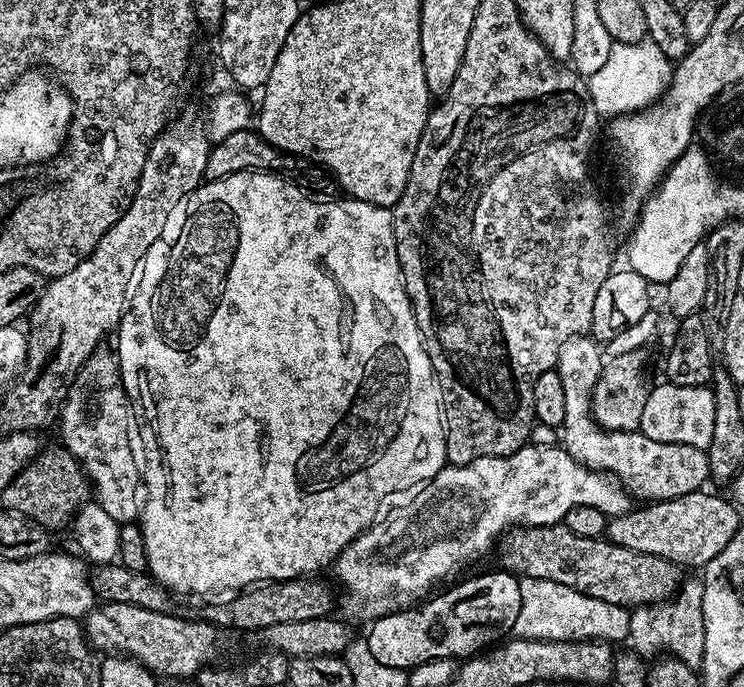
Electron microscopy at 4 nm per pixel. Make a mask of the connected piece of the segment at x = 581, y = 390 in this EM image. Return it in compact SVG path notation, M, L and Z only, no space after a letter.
M591 335L575 336L562 346L556 363L556 373L562 378L566 401L566 418L562 425L562 447L569 452L580 464L592 468L595 472L603 472L609 476L615 476L623 484L624 489L633 497L642 496L645 501L669 500L678 498L682 494L699 492L709 483L707 451L694 446L678 446L670 442L654 442L654 438L646 438L639 430L635 432L608 432L596 423L592 416L592 395L594 386L598 382L600 372L603 370L605 361L600 360L602 348Z

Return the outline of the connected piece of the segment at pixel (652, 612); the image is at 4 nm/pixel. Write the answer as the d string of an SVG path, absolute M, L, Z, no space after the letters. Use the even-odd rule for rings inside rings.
M685 579L677 588L675 596L664 600L661 604L644 604L640 608L631 609L630 630L628 640L637 655L643 658L656 658L661 654L678 657L691 668L699 669L704 661L704 615L702 614L703 579Z

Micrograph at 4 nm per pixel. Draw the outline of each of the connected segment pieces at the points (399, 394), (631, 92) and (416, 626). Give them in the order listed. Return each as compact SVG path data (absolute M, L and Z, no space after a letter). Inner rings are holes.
M249 170L249 171L246 171L246 172L239 172L239 173L238 173L238 174L230 174L230 175L229 175L229 176L224 176L224 177L222 177L222 178L221 178L221 180L208 180L208 181L207 181L207 182L204 182L204 183L201 183L201 185L200 185L200 187L198 187L198 188L195 188L195 189L194 189L194 191L192 191L192 192L191 192L191 194L190 194L190 195L189 195L189 196L186 196L186 197L185 197L185 198L184 198L184 200L183 200L183 201L182 201L182 202L178 202L178 206L174 206L174 210L170 210L170 218L166 218L166 226L162 226L162 234L158 234L158 238L157 238L157 239L156 239L156 241L155 241L155 242L154 242L154 246L150 246L150 250L146 250L146 254L145 254L145 255L144 255L144 258L143 258L143 260L141 260L141 261L140 261L140 263L139 263L139 265L138 265L138 275L137 275L137 276L136 276L136 277L135 277L135 280L134 280L134 291L133 291L133 292L132 292L132 293L131 293L131 296L130 296L130 307L129 307L129 308L128 308L128 309L127 309L127 311L125 311L125 314L124 314L124 317L123 317L123 318L121 318L121 320L120 320L120 326L119 326L119 329L118 329L118 335L117 335L117 336L116 336L116 337L115 337L115 340L116 340L116 339L117 339L117 340L116 340L116 345L114 345L114 351L115 351L115 354L116 354L116 359L117 359L117 360L119 360L119 362L120 362L120 377L121 377L121 378L122 378L122 382L123 382L123 383L124 383L124 391L125 391L125 392L127 392L127 393L129 393L129 394L134 394L134 404L135 404L135 407L136 407L136 408L137 408L137 409L138 409L138 419L139 419L139 422L140 422L140 437L141 437L141 438L142 438L142 446L143 446L143 447L144 447L144 451L143 451L143 453L142 453L142 488L143 488L143 491L144 491L144 492L145 492L145 493L146 493L146 495L145 495L145 496L144 496L144 497L143 497L143 500L142 500L142 511L141 511L141 513L140 513L140 515L139 515L139 517L138 517L138 523L139 523L139 526L140 526L140 529L141 529L141 530L142 530L142 534L143 534L143 535L144 535L144 537L145 537L145 538L146 538L146 558L147 558L147 559L148 559L148 572L149 572L149 573L151 573L151 575L153 575L153 576L155 576L155 578L156 578L156 580L157 580L157 582L159 582L159 583L160 583L160 584L163 584L163 585L165 585L165 586L170 586L170 588L171 588L171 591L172 591L172 592L173 592L173 593L176 593L176 594L179 594L179 592L220 592L220 591L222 591L222 592L224 592L224 591L225 591L225 592L224 592L224 593L227 593L227 592L228 592L228 591L229 591L229 590L243 590L243 589L245 589L245 588L247 588L247 587L249 587L249 586L251 586L251 585L253 585L253 584L263 584L263 583L264 583L264 581L266 581L266 580L295 580L295 579L297 579L297 578L304 578L304 577L307 577L307 576L308 576L308 575L309 575L309 574L316 574L316 573L319 573L319 572L316 572L316 571L318 571L318 570L319 570L319 568L324 568L324 567L326 567L326 566L327 566L327 564L328 564L328 567L329 567L329 565L331 565L331 564L332 564L332 563L333 563L333 561L335 561L335 559L336 559L336 557L337 557L337 556L339 556L339 555L340 555L340 552L341 552L341 551L342 551L342 550L343 550L343 549L344 549L344 548L345 548L345 547L346 547L346 546L350 546L350 542L354 542L354 538L358 538L358 534L362 534L362 533L363 533L363 532L365 532L365 530L367 530L367 529L368 529L368 525L369 525L369 524L371 524L371 523L373 523L373 521L375 521L375 520L376 520L376 519L377 519L377 516L378 516L378 513L379 513L379 512L380 512L380 511L381 511L381 508L380 508L380 503L382 503L382 502L383 502L383 500L384 500L384 499L386 499L386 498L387 498L387 496L392 496L392 495L394 495L394 494L395 494L395 492L404 492L404 491L406 491L406 490L407 490L407 488L412 488L412 487L413 487L413 488L412 488L412 489L415 489L415 488L416 488L416 487L417 487L417 486L420 486L420 485L423 485L423 484L424 484L424 483L425 483L425 482L427 482L427 481L429 481L429 480L433 480L433 478L435 478L435 477L436 477L436 475L437 475L437 474L438 474L438 473L439 473L439 472L440 472L440 471L441 471L441 470L442 470L442 469L443 469L443 468L445 468L445 466L446 466L446 446L445 446L445 445L444 445L444 418L443 418L443 415L442 415L442 405L441 405L441 402L440 402L440 384L439 384L439 382L438 382L438 381L436 381L436 375L435 375L435 374L434 374L434 370L433 370L433 369L432 369L432 363L431 363L431 362L430 362L430 358L429 358L429 357L428 357L428 355L427 355L427 354L426 354L426 350L425 350L425 349L424 349L424 339L422 339L422 338L421 338L421 337L420 337L420 331L419 331L419 330L418 330L418 326L417 326L417 325L416 325L416 319L415 319L415 318L414 318L414 314L413 314L413 313L412 313L412 303L411 303L411 302L410 302L410 298L409 298L409 297L408 297L408 291L407 291L407 290L405 290L405 288L404 288L404 275L403 275L403 274L402 274L402 270L401 270L401 269L400 269L400 263L399 263L399 262L398 262L398 250L397 250L397 249L396 249L396 239L395 239L395 238L394 238L394 230L393 230L393 229L392 229L392 214L391 214L391 211L389 211L389 209L387 209L387 208L380 208L380 207L379 207L379 206L377 206L377 204L371 204L371 203L370 203L370 202L362 202L362 201L361 201L361 200L354 200L354 199L351 199L351 198L343 198L343 199L344 199L344 200L336 200L336 199L337 199L337 198L317 198L317 197L316 197L316 196L315 196L315 195L312 195L312 194L309 194L309 193L308 193L308 192L307 192L307 191L305 191L305 192L306 192L306 193L304 193L304 192L303 192L303 190L302 190L302 189L300 189L300 188L299 188L299 186L298 186L298 185L296 185L296 184L291 184L291 182L290 182L290 181L288 181L288 180L283 180L283 178L282 178L282 177L280 177L280 176L276 176L276 175L280 175L280 174L277 174L277 173L276 173L276 172L275 172L275 171L270 171L270 172L257 172L257 171L255 171L255 170Z
M645 38L636 44L613 43L610 58L606 58L602 70L587 77L590 98L601 117L626 116L657 103L668 87L673 71L673 61L668 60L666 54L662 54L662 50L658 50L652 40Z
M507 570L495 571L472 576L441 596L433 595L411 608L371 621L369 628L372 629L366 633L370 654L374 654L382 666L411 670L431 660L474 656L495 645L511 633L518 610L524 608L520 580Z

